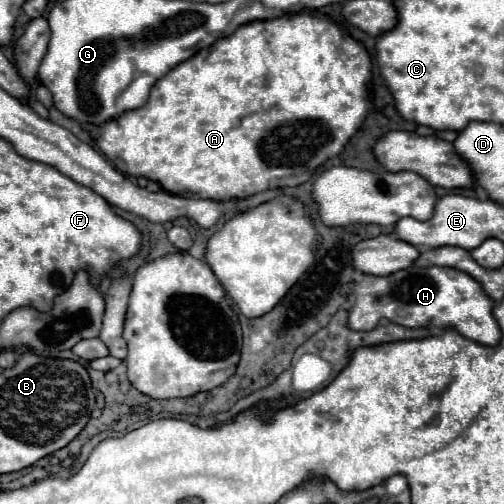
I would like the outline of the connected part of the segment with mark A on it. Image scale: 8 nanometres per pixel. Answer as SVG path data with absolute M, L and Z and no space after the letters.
M297 12L289 16L279 16L273 20L255 20L243 24L233 32L233 36L217 40L213 46L199 50L193 58L177 64L171 72L167 72L161 80L151 88L151 96L143 108L121 114L117 120L109 120L99 126L99 150L113 160L115 168L123 174L145 176L149 180L159 182L167 192L189 196L189 198L207 198L207 200L243 200L263 190L273 188L295 188L315 174L319 166L323 166L329 158L335 158L343 146L351 140L351 136L361 128L363 120L371 110L369 100L369 84L371 84L371 56L365 46L353 36L345 34L335 22L325 16L317 16L311 12Z

